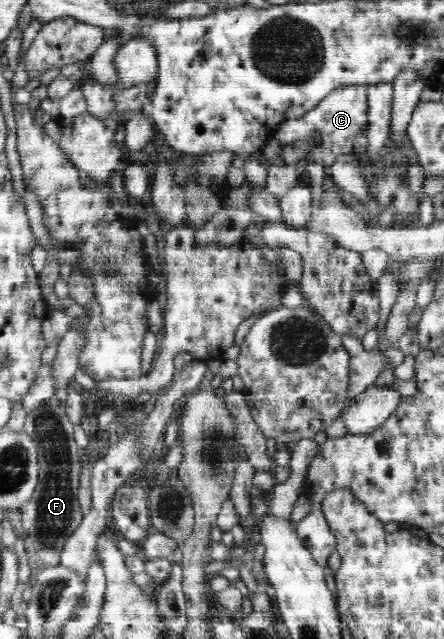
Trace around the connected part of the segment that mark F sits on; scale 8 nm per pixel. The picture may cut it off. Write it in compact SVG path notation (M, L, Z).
M55 396L32 410L26 416L23 428L36 444L40 464L36 491L28 499L28 503L19 509L25 531L24 548L32 570L31 576L38 577L46 569L60 564L61 551L66 540L82 521L83 513L77 498L82 448L74 440L73 424L66 416L65 404Z

